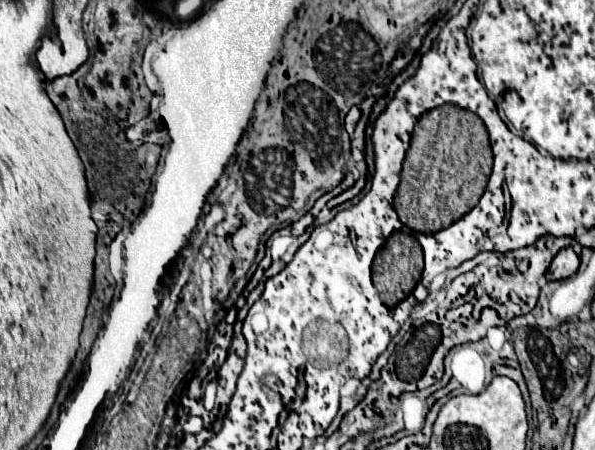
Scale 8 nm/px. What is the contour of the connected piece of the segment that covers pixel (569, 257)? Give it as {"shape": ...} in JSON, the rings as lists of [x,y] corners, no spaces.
{"shape":[[[563,248],[559,254],[553,258],[549,270],[545,272],[547,280],[563,280],[575,274],[579,268],[579,256],[573,252],[573,248]]]}

